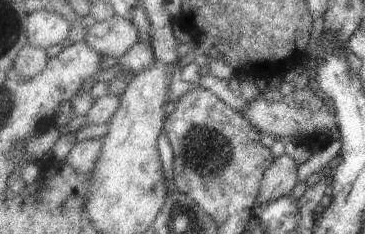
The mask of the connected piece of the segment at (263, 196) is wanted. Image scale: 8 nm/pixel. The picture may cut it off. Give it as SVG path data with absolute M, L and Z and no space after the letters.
M287 154L279 156L266 171L258 201L278 200L289 196L299 185L299 163Z

